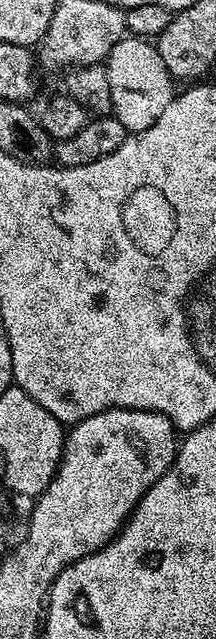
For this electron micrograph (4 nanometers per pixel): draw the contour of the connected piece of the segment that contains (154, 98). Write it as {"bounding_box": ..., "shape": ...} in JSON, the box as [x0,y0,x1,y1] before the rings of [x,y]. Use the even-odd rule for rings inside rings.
{"bounding_box":[103,37,175,134],"shape":[[[124,37],[113,47],[103,65],[109,79],[113,117],[135,134],[151,128],[175,96],[174,80],[156,46],[138,37]]]}

